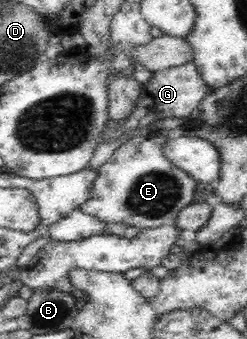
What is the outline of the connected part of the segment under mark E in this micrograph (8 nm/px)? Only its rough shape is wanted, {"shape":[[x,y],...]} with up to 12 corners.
{"shape":[[168,136],[121,144],[79,208],[104,224],[174,225],[198,181]]}

